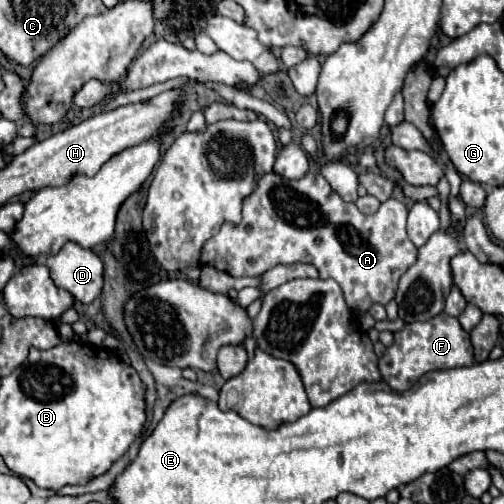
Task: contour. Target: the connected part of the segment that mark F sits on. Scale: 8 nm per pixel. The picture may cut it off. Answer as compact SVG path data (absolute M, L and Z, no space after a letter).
M441 312L439 316L431 318L429 322L415 322L407 324L403 330L395 332L395 342L391 348L385 350L385 354L379 360L379 370L383 380L397 392L409 390L417 380L439 368L459 368L459 366L471 366L473 364L473 348L469 334L463 332L457 318L447 316Z

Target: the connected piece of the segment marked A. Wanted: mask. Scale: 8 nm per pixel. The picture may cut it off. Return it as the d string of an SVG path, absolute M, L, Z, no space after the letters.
M267 172L257 178L253 192L243 198L241 222L225 222L221 230L211 240L207 240L207 244L203 244L199 262L201 266L213 266L231 276L261 276L277 264L307 262L319 270L321 278L333 278L341 286L345 302L351 310L367 312L375 302L387 304L393 300L399 278L417 260L417 248L411 244L405 232L405 220L407 208L395 198L385 200L375 214L365 216L357 210L355 204L345 202L343 208L341 196L321 174L305 174L299 180L285 180L275 172Z

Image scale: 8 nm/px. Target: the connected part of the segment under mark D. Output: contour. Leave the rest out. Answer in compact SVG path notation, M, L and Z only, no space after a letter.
M65 244L55 256L45 260L53 282L67 290L77 302L91 304L103 288L103 264L91 250Z

